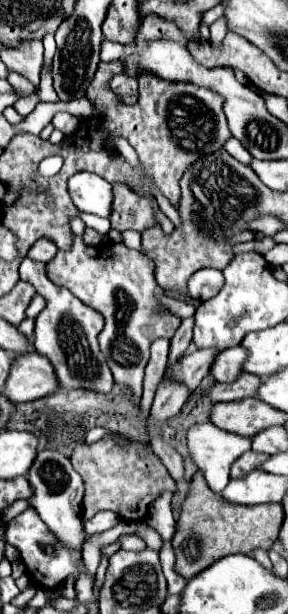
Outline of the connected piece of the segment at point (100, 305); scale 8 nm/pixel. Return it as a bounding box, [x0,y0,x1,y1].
[47,235,181,405]

